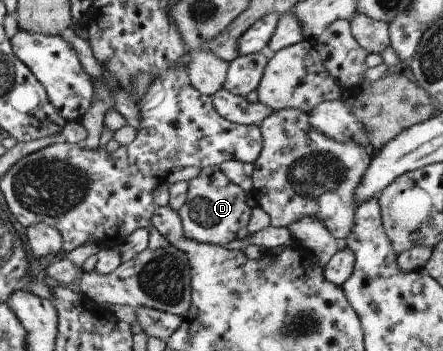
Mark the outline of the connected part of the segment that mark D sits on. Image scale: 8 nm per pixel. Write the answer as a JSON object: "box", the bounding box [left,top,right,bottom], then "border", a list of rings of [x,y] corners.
{"box":[180,168,252,245],"border":[[[219,168],[202,169],[200,174],[189,180],[188,202],[180,208],[183,230],[186,238],[200,244],[223,245],[237,240],[242,229],[250,222],[252,209],[246,202],[247,192],[227,178]]]}

